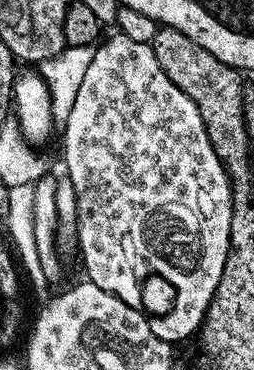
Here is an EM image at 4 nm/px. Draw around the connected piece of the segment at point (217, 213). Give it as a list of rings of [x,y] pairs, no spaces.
[[[115,35],[106,36],[95,48],[94,58],[84,72],[83,83],[75,96],[70,114],[63,124],[65,130],[65,169],[71,187],[75,187],[75,203],[77,204],[77,235],[75,245],[81,248],[81,261],[85,264],[84,276],[92,281],[95,287],[103,287],[111,295],[123,299],[132,309],[139,309],[147,319],[151,331],[159,335],[159,339],[170,343],[185,341],[196,334],[209,310],[209,304],[219,279],[223,275],[225,260],[229,258],[229,232],[231,231],[231,215],[233,214],[233,191],[229,184],[229,175],[225,172],[219,155],[215,155],[215,147],[211,147],[211,139],[207,139],[207,127],[203,127],[203,119],[199,119],[199,111],[167,75],[163,75],[163,67],[159,67],[159,59],[155,59],[152,44],[136,41]]]

